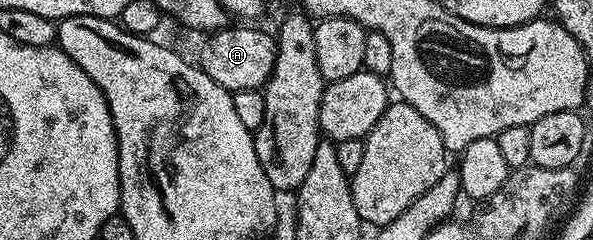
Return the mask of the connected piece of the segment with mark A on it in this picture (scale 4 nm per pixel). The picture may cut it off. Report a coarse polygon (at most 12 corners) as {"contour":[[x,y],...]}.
{"contour":[[256,26],[207,37],[198,66],[227,92],[263,89],[276,38]]}

